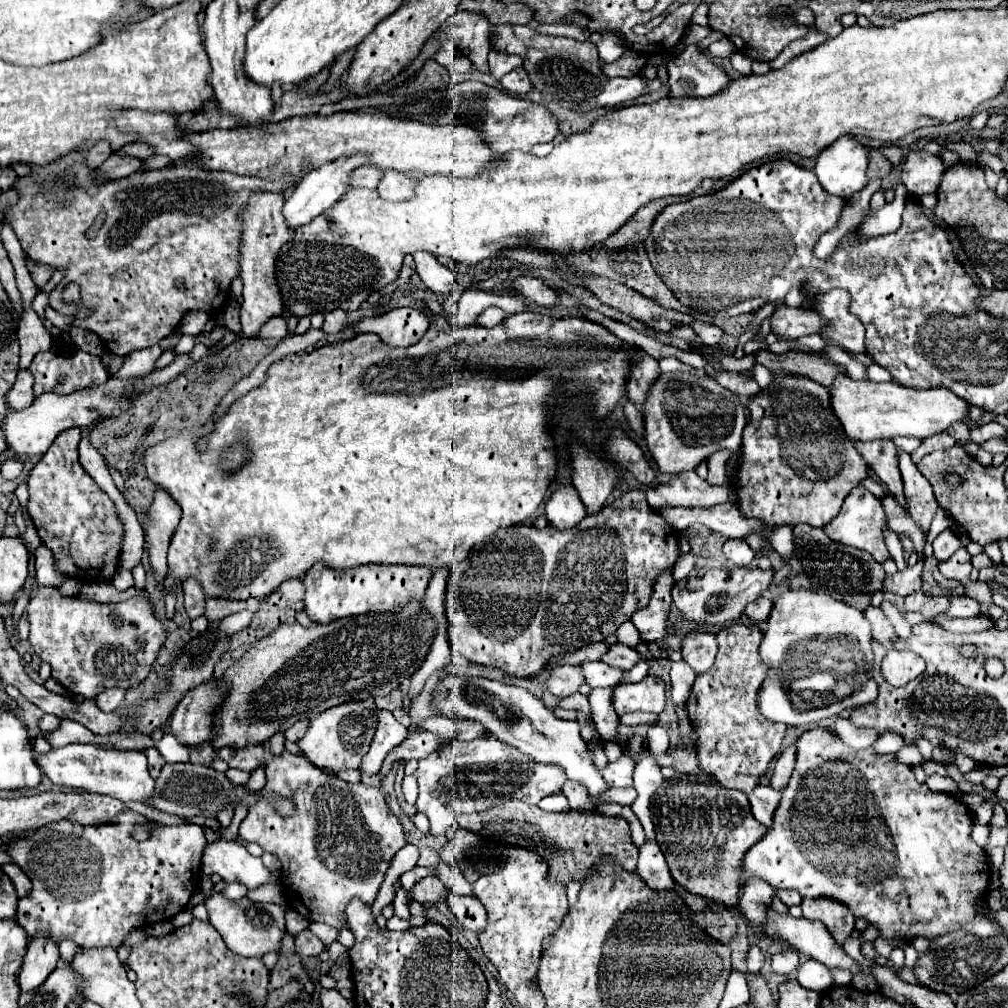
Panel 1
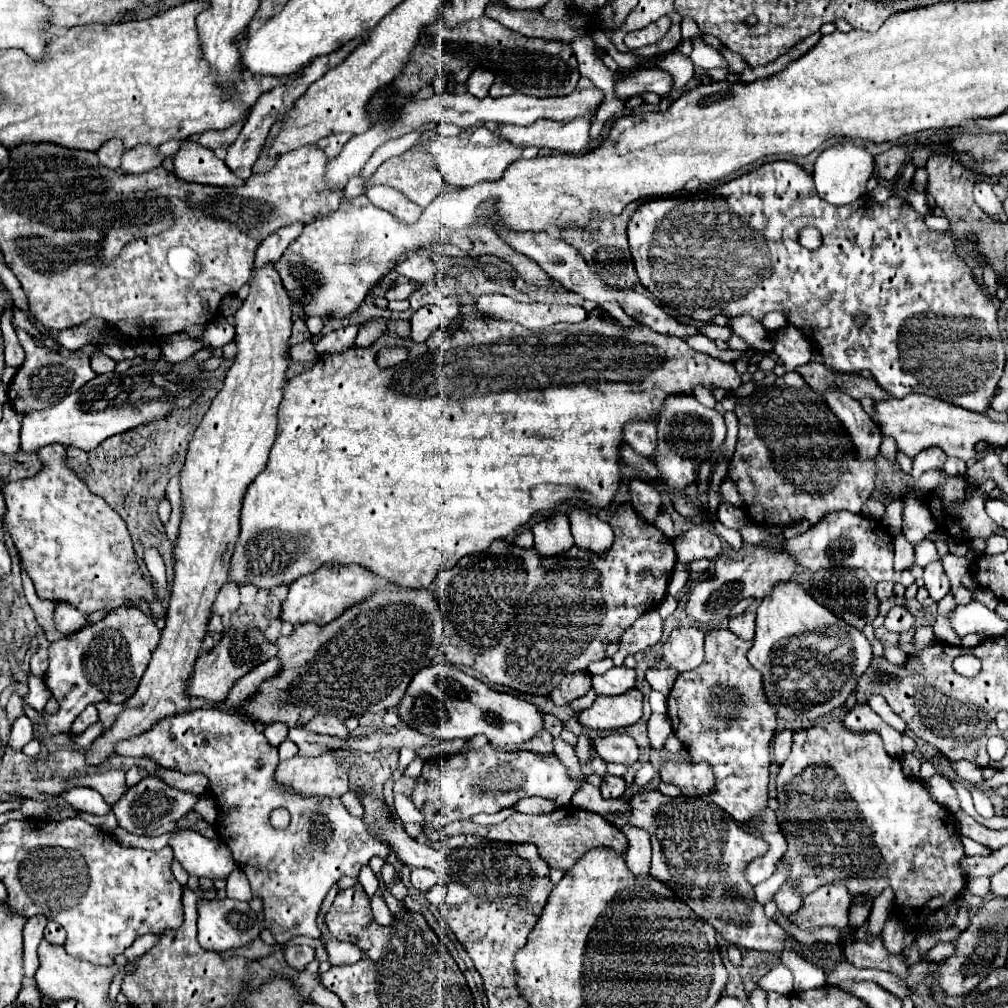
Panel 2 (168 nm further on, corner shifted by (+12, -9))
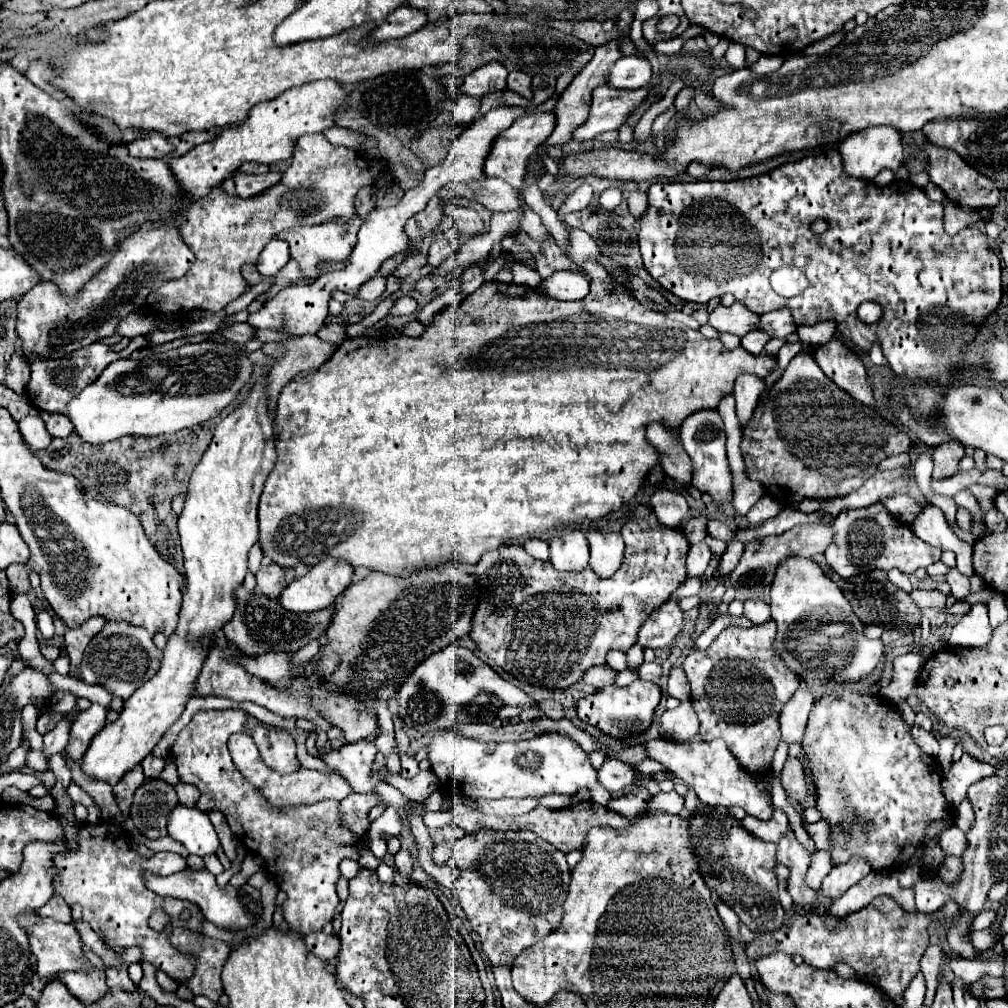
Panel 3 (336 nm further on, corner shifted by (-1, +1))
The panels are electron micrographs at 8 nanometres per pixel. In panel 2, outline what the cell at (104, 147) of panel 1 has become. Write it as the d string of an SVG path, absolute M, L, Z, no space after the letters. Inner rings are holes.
M112 138L96 154L98 154L102 166L106 166L106 168L118 168L120 166L120 160L122 160L122 154L124 154L122 138Z

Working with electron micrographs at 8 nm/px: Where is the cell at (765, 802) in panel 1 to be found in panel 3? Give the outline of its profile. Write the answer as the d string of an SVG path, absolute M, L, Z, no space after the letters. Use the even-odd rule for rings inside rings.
M819 820L817 824L809 824L809 822L803 822L803 828L811 834L811 838L815 840L817 848L819 850L827 850L829 848L829 836L831 836L831 828L827 826L825 820Z

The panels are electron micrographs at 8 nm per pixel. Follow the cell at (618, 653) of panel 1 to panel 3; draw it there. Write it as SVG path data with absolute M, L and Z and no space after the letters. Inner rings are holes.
M611 650L611 652L607 652L607 664L617 672L625 670L627 668L627 654L621 650Z

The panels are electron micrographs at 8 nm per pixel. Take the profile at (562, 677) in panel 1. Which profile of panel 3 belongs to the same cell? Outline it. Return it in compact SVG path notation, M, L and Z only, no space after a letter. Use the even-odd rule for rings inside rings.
M605 664L605 666L595 666L595 668L591 668L591 670L585 670L581 682L587 684L587 686L593 686L595 690L601 690L603 686L613 684L615 674L617 674L617 672L611 670L607 664Z

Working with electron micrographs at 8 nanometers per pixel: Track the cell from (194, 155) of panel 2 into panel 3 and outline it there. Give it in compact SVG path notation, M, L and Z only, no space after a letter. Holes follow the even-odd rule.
M233 172L231 176L237 186L237 194L241 198L251 198L253 194L259 194L267 190L269 186L277 184L281 180L281 172L267 172L267 174L245 174L245 172Z

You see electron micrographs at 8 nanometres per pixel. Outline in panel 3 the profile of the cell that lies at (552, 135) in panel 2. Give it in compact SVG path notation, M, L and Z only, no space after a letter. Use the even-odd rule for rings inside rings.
M609 86L595 88L595 96L589 106L589 118L583 126L573 130L573 140L585 142L593 140L605 130L617 130L623 120L643 102L649 94L647 88L641 90L615 90Z

